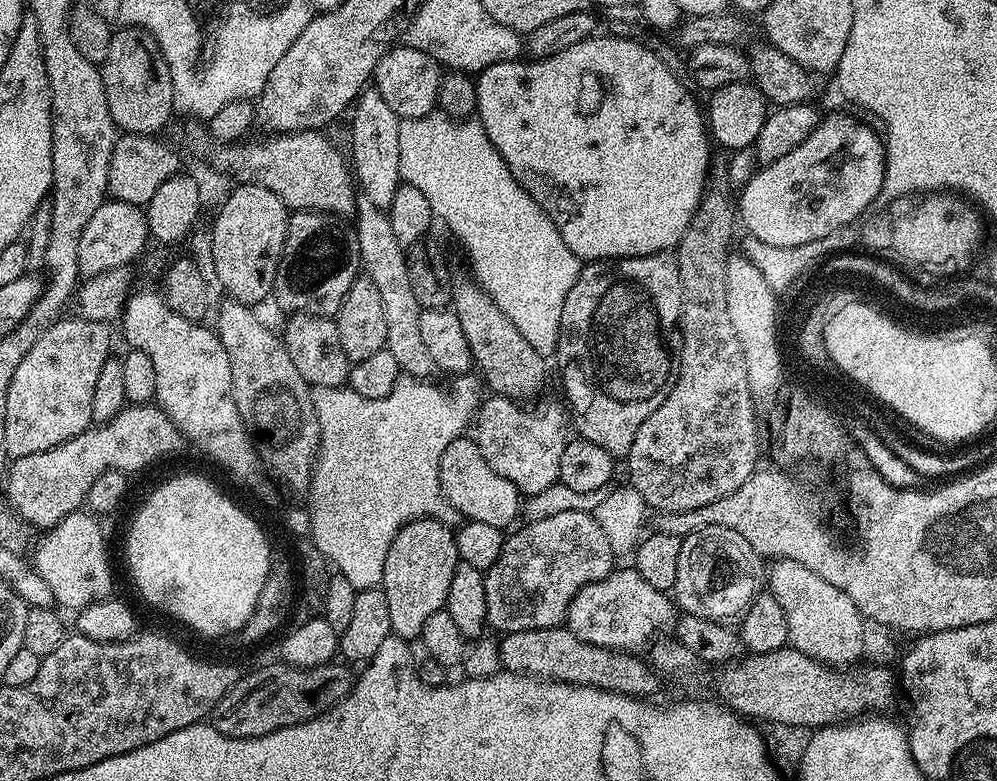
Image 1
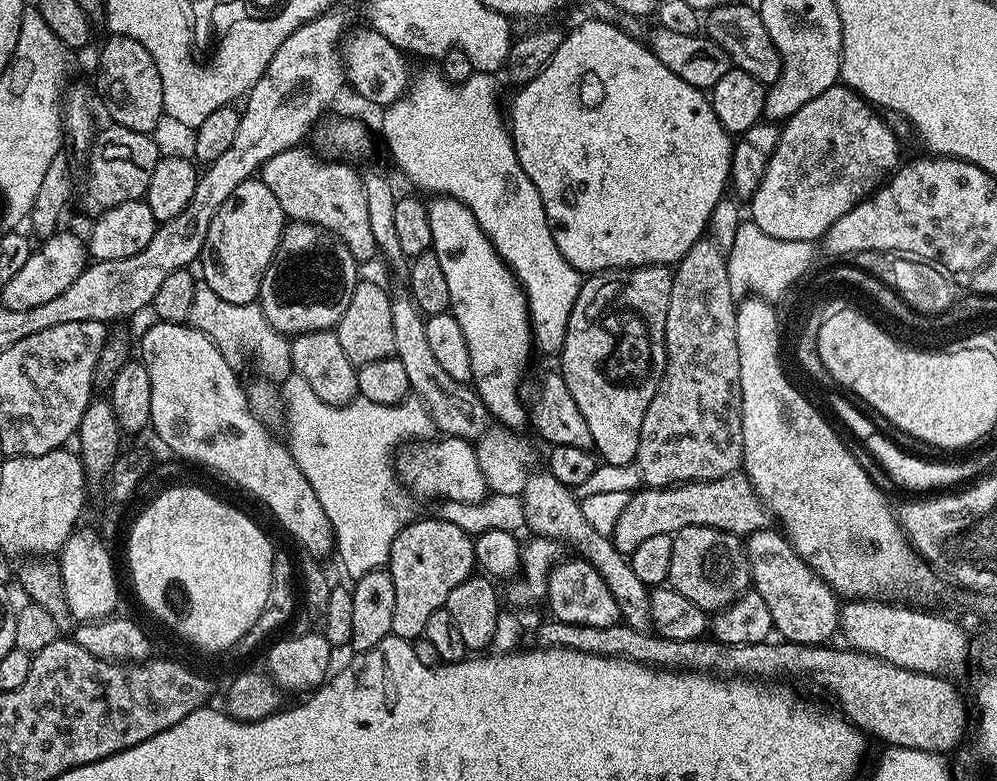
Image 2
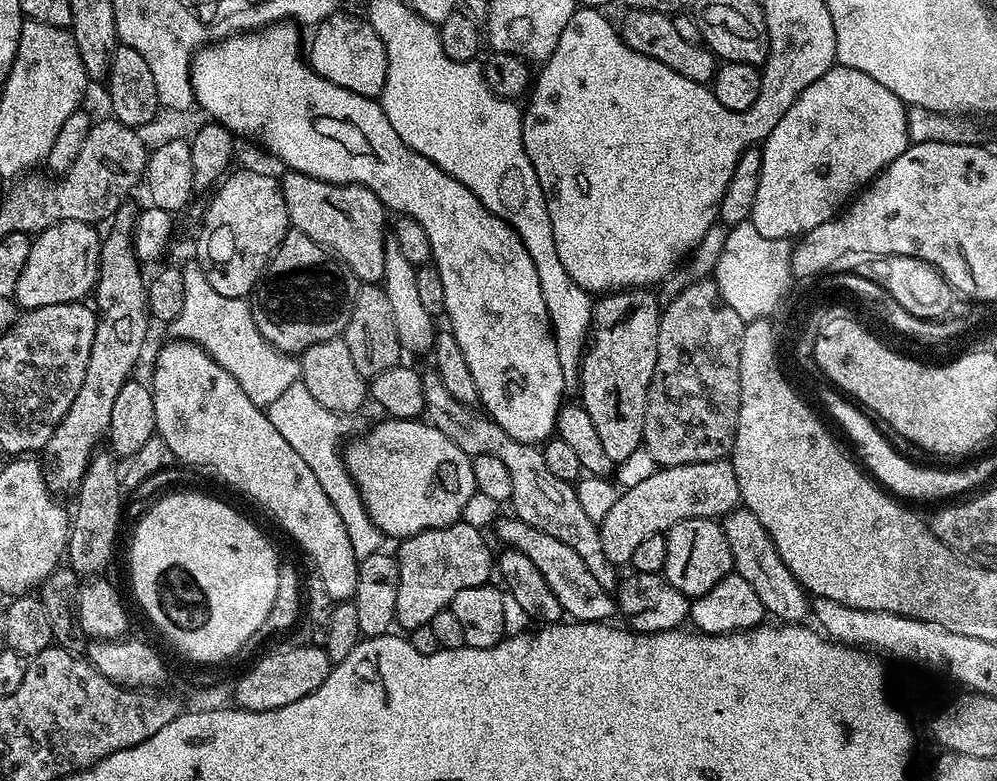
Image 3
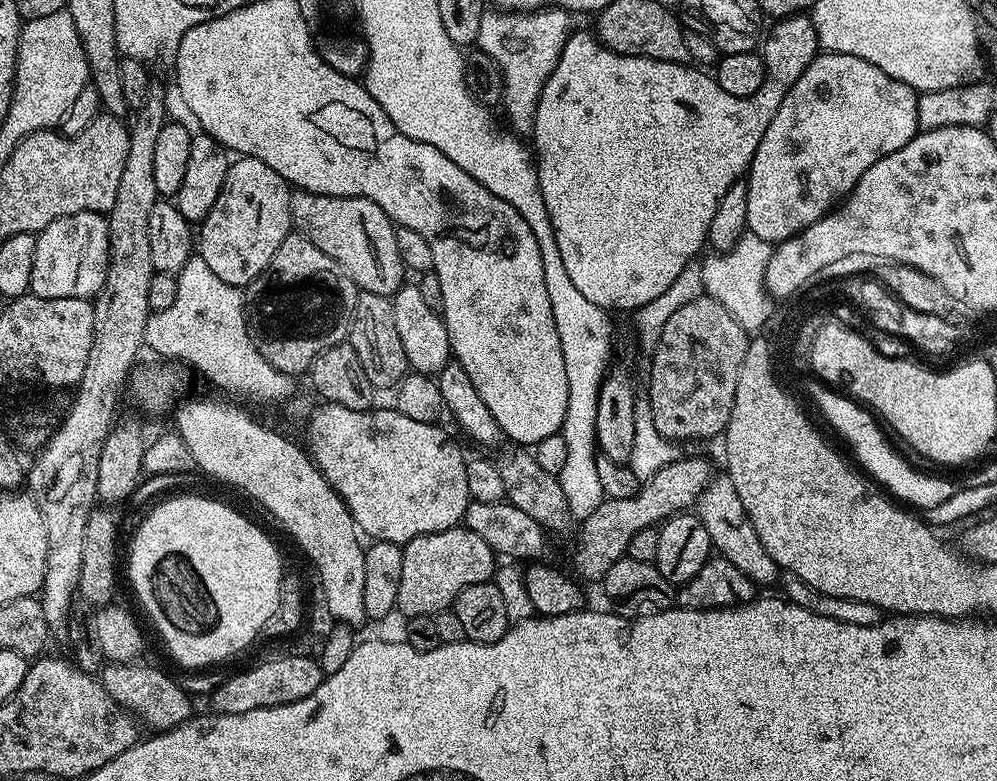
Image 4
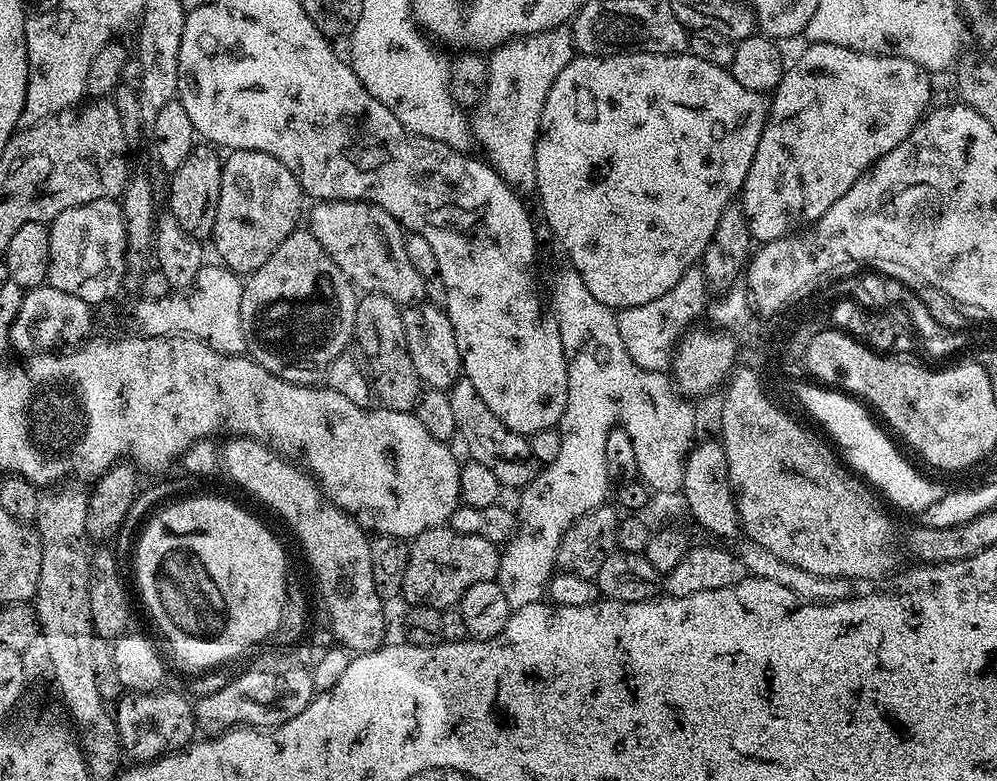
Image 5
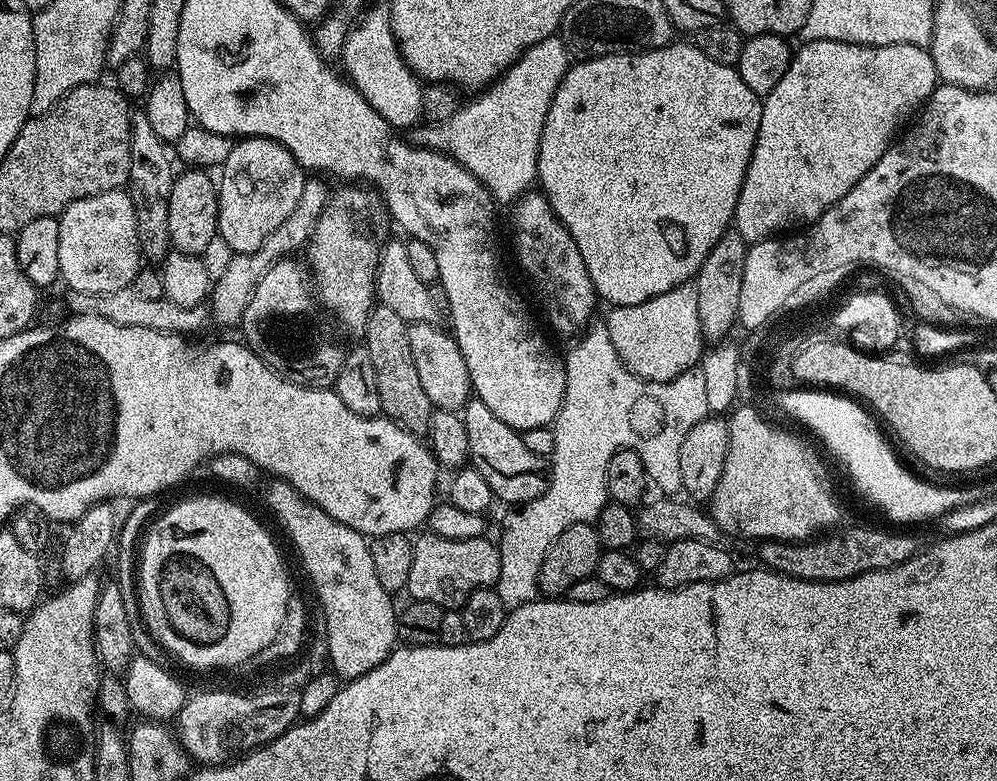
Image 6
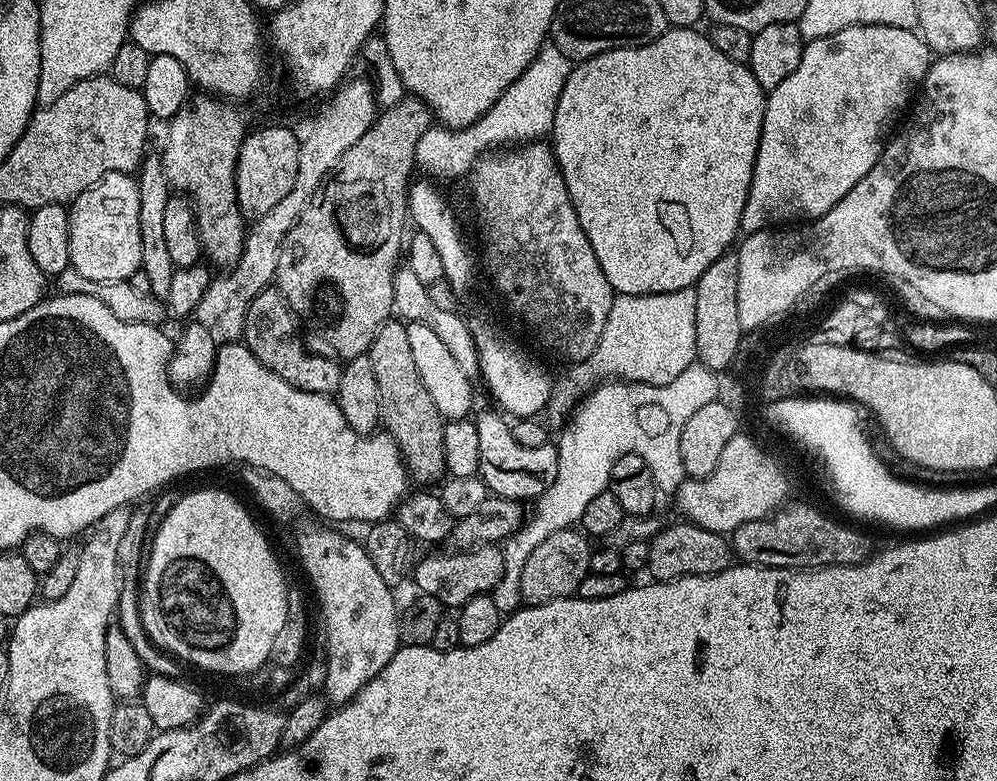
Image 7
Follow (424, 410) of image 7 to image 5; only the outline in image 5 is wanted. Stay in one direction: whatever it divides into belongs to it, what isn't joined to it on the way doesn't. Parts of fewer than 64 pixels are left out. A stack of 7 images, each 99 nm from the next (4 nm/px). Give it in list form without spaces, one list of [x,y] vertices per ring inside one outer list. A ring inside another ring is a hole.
[[[369,292],[361,295],[356,302],[354,340],[368,359],[368,376],[372,379],[372,391],[379,407],[395,412],[412,412],[420,400],[422,385],[406,346],[406,326],[402,326],[401,305],[382,294]]]

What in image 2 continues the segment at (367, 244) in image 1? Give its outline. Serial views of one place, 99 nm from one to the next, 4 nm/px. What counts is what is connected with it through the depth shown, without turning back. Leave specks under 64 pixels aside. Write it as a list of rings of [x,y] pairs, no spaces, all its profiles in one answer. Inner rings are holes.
[[[411,295],[396,296],[392,301],[394,314],[394,355],[406,369],[406,378],[410,378],[410,389],[415,399],[421,400],[430,414],[435,431],[444,436],[453,436],[459,440],[475,442],[480,439],[485,428],[489,427],[490,417],[486,406],[476,395],[475,387],[454,382],[446,370],[434,359],[430,346],[426,343],[425,315],[420,311]]]

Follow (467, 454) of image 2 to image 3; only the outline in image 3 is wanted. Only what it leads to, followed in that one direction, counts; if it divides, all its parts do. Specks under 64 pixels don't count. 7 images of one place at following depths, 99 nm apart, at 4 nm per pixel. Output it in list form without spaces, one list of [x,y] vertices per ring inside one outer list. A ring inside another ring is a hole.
[[[384,418],[381,421],[381,424],[374,425],[369,432],[364,432],[361,436],[353,435],[342,448],[346,470],[356,483],[356,489],[360,492],[365,510],[374,526],[385,537],[403,538],[425,532],[428,528],[445,528],[457,523],[466,502],[470,502],[470,498],[477,493],[472,457],[458,450],[458,446],[454,446],[454,442],[450,442],[450,438],[442,434],[442,430],[423,419]]]

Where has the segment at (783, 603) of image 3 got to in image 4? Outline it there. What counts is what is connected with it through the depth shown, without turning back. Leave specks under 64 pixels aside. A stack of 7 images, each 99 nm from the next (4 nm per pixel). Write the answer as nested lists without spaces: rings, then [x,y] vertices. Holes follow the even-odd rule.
[[[726,474],[713,475],[706,490],[702,490],[702,494],[697,498],[694,512],[699,516],[702,526],[706,526],[706,534],[710,534],[710,542],[718,553],[719,559],[734,562],[734,566],[738,566],[738,570],[742,570],[742,574],[746,574],[746,578],[750,578],[757,586],[772,584],[775,580],[777,583],[778,569],[774,558],[770,558],[770,554],[766,554],[766,546],[762,546],[762,542],[758,538],[758,530],[754,530],[754,522],[750,522],[750,514],[746,514],[746,510],[742,506],[742,498],[738,498],[738,490],[734,490],[734,482],[729,476]]]

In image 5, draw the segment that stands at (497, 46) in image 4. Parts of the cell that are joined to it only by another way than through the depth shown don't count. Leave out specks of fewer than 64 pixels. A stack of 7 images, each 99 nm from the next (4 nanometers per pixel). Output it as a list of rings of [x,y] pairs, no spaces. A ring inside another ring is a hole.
[[[561,26],[510,39],[492,49],[487,57],[488,85],[484,98],[470,112],[472,138],[484,151],[483,159],[513,189],[536,187],[536,139],[546,94],[550,94],[554,78],[566,70],[573,55],[571,27]]]

